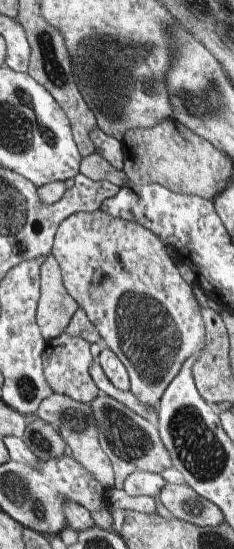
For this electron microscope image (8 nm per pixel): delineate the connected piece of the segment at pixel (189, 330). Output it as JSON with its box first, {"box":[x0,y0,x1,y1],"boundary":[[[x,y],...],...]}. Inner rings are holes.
{"box":[52,210,206,410],"boundary":[[[98,210],[92,213],[77,213],[67,217],[57,229],[52,255],[59,263],[62,272],[62,281],[68,295],[85,311],[87,318],[95,325],[97,332],[103,341],[103,346],[108,348],[127,369],[130,380],[130,393],[149,410],[157,409],[160,405],[161,397],[167,385],[177,376],[183,368],[185,361],[189,357],[194,357],[201,352],[206,345],[206,328],[201,316],[200,303],[194,295],[195,286],[189,286],[178,271],[178,260],[172,258],[167,253],[166,246],[149,229],[139,223],[124,221],[120,218],[113,218],[103,211]]]}

